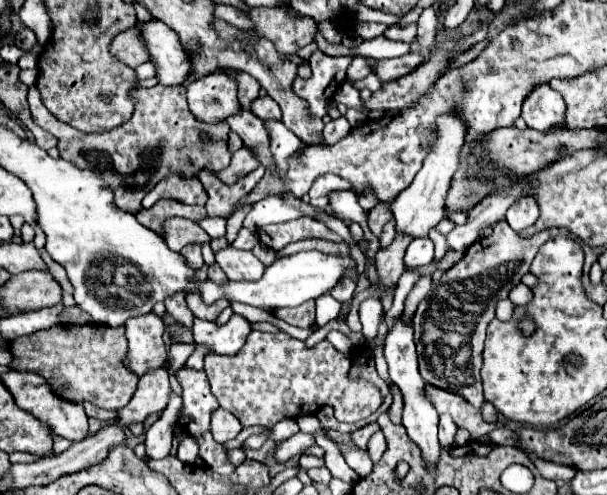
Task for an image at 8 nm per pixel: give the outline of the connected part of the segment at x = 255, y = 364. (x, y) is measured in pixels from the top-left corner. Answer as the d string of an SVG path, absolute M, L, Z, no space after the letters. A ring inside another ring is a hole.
M250 331L246 345L236 357L220 357L214 353L208 353L204 357L204 371L210 379L212 395L218 399L220 407L236 415L244 427L250 427L250 425L274 427L278 421L288 417L312 415L324 405L332 405L338 421L346 421L346 423L354 423L372 415L380 407L382 395L368 381L348 379L350 365L352 365L350 357L340 353L330 341L324 339L313 348L308 348L304 341L294 339L284 331L278 331L278 333Z

